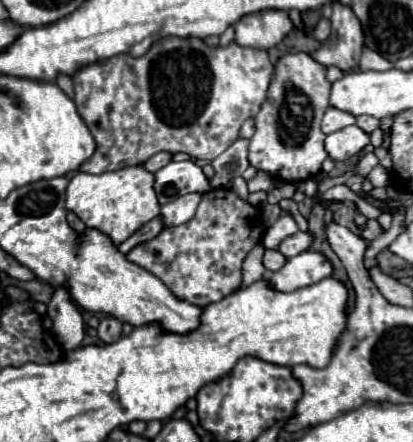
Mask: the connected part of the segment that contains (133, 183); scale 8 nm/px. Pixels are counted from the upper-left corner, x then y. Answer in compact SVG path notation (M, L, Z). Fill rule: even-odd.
M130 166L116 172L104 174L86 174L78 172L66 190L66 210L74 212L90 230L100 230L106 234L114 246L122 244L136 230L140 230L146 222L158 216L160 204L154 194L154 174L144 170L142 166Z

